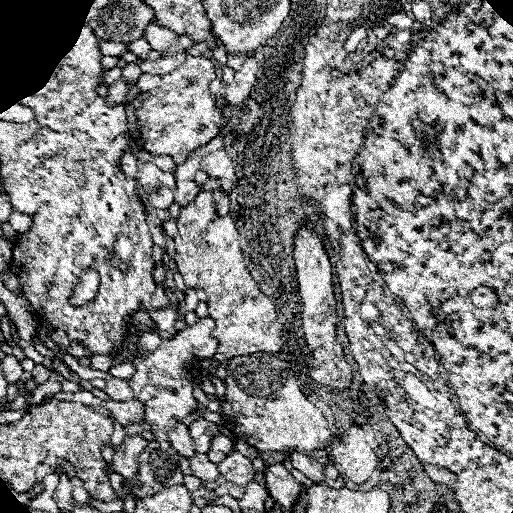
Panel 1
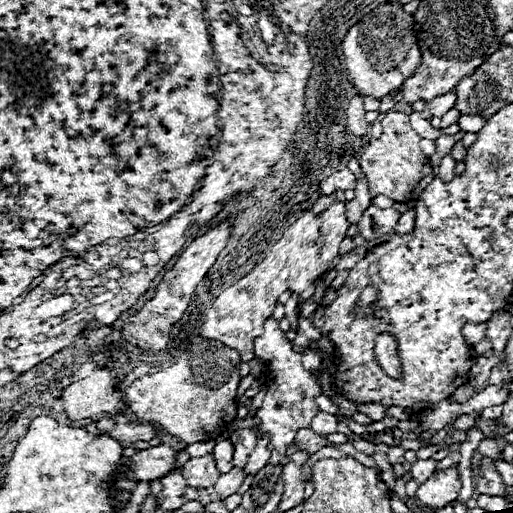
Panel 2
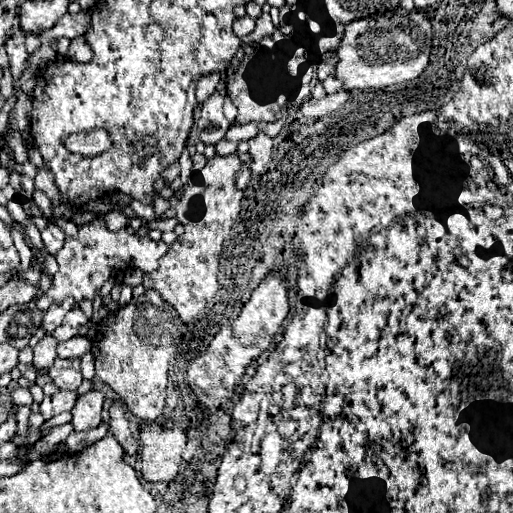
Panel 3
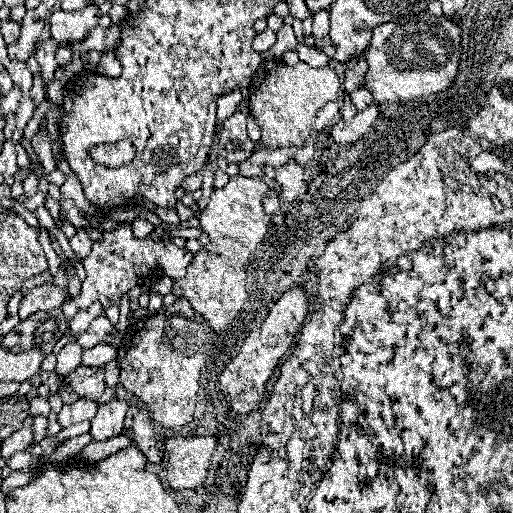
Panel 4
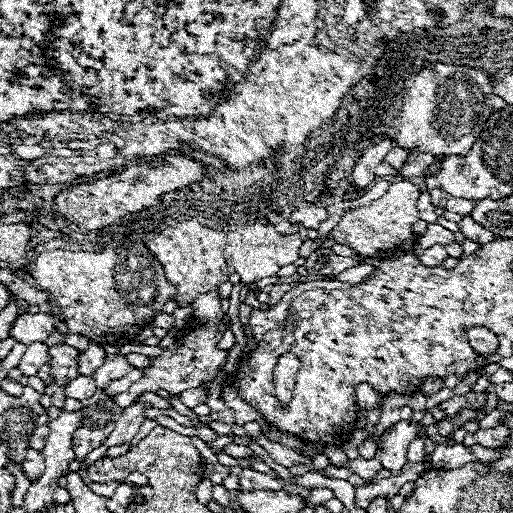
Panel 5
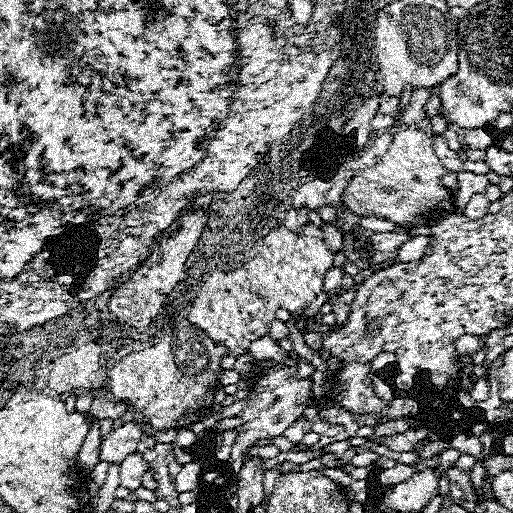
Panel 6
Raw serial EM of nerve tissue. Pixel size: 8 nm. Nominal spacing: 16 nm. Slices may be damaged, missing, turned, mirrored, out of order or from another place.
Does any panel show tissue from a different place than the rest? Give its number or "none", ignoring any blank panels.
none

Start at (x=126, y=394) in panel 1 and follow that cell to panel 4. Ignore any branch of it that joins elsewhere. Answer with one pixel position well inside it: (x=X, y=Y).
(x=81, y=243)

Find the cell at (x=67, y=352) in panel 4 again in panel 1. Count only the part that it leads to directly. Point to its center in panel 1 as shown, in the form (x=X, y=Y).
(x=203, y=469)

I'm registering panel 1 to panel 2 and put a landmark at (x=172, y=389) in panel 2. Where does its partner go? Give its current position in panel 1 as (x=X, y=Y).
(x=291, y=412)

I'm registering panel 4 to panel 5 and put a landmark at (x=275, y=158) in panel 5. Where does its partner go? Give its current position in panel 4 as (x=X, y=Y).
(x=338, y=227)

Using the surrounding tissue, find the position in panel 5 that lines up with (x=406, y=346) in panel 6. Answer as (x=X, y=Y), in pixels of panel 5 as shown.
(x=311, y=359)

